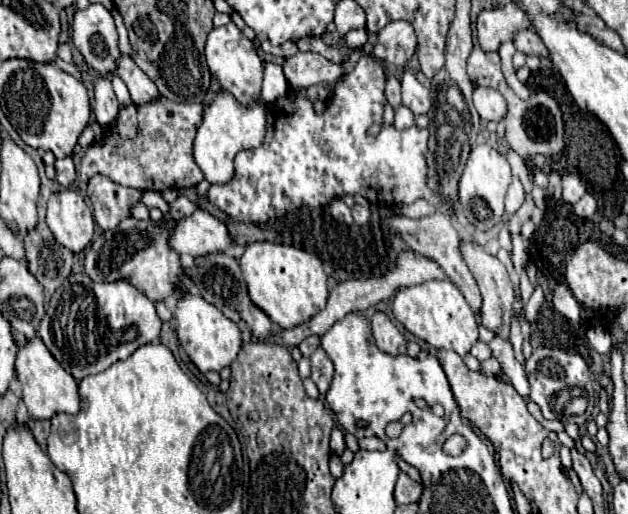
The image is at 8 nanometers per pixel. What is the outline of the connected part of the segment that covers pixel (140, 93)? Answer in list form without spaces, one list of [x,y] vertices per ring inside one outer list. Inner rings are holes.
[[[122,56],[118,60],[116,74],[128,86],[134,104],[148,104],[148,102],[156,102],[156,98],[160,98],[156,84],[134,64],[134,60],[130,56]]]

